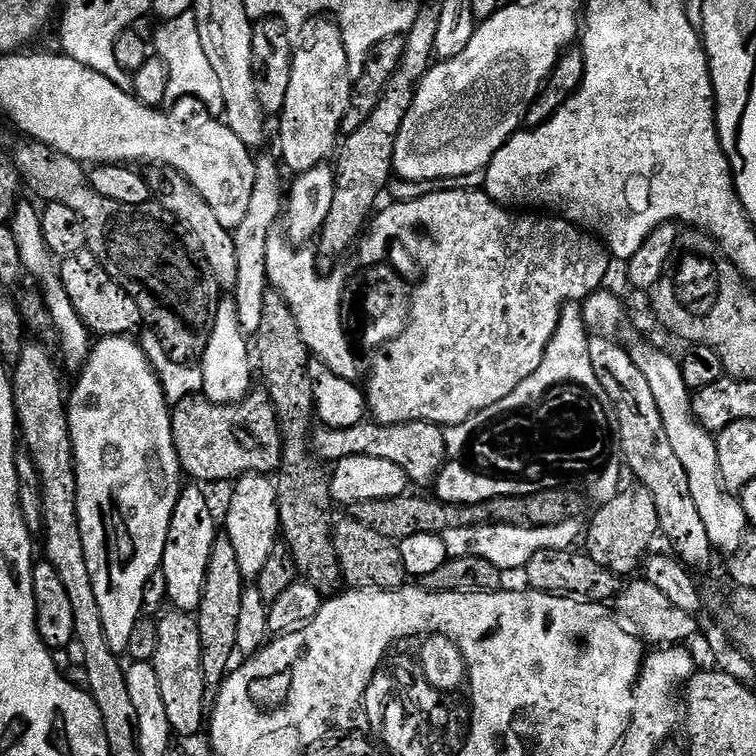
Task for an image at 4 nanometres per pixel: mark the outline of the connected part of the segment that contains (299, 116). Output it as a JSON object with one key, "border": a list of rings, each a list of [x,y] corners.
{"border":[[[328,18],[313,19],[307,36],[308,41],[292,53],[290,90],[286,90],[284,109],[278,114],[279,159],[285,169],[292,170],[295,175],[312,170],[333,157],[342,136],[344,116],[351,109],[354,95],[354,79],[348,69],[346,46],[338,24]]]}

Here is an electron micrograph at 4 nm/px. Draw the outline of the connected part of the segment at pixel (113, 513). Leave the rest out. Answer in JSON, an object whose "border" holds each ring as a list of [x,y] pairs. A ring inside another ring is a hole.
{"border":[[[130,336],[101,337],[92,347],[84,369],[77,377],[77,384],[69,391],[66,403],[68,406],[68,425],[72,435],[72,453],[76,455],[76,509],[78,522],[82,530],[82,546],[86,554],[86,566],[90,570],[90,578],[94,582],[94,595],[98,597],[98,610],[101,611],[102,630],[106,634],[107,645],[113,653],[123,655],[127,653],[132,629],[142,616],[142,592],[151,574],[161,571],[166,550],[166,538],[170,530],[170,522],[174,514],[174,506],[180,496],[182,487],[182,473],[174,450],[171,409],[165,398],[162,383],[154,367],[152,367],[141,345]]]}

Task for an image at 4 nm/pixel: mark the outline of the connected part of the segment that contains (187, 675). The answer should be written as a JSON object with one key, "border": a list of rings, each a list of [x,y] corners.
{"border":[[[168,610],[159,617],[157,623],[157,652],[150,661],[158,674],[158,690],[162,690],[162,702],[166,705],[166,718],[170,718],[170,726],[177,737],[196,736],[200,727],[206,724],[206,704],[204,708],[204,675],[202,674],[202,638],[200,626],[195,615],[187,612]]]}

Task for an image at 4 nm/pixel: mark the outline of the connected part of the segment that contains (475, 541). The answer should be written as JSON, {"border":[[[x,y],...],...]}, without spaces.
{"border":[[[569,518],[560,524],[551,524],[548,528],[519,528],[513,524],[502,524],[499,522],[489,522],[487,524],[475,524],[469,528],[451,528],[442,535],[444,545],[449,557],[453,556],[477,556],[486,558],[501,570],[507,568],[523,569],[528,559],[534,554],[538,554],[547,548],[567,548],[571,549],[576,540],[575,519]]]}

